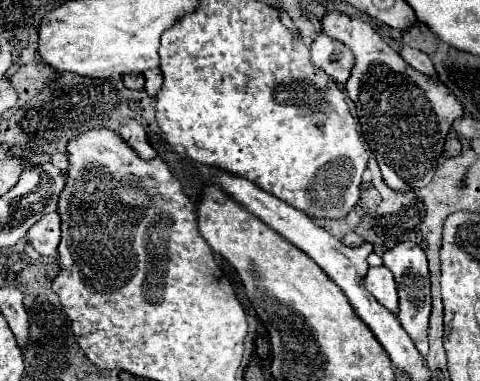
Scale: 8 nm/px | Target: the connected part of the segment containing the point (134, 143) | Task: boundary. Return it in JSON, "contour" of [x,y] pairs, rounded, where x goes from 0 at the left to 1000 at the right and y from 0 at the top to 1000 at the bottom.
{"contour":[[[265,312],[265,318],[252,328],[248,354],[290,402],[290,412],[298,412],[298,417],[319,417],[319,412],[323,412],[323,396],[319,396],[319,386],[310,381],[306,354],[302,354],[302,339],[294,333],[290,318]]]}

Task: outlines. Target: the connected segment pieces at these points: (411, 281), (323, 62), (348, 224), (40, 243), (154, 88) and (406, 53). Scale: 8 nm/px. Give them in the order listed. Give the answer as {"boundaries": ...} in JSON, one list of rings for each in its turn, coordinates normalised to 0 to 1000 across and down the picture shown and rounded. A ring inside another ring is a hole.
{"boundaries":[[[[856,633],[827,638],[819,654],[806,654],[798,669],[798,696],[823,722],[827,764],[831,764],[831,822],[827,843],[840,853],[840,864],[852,874],[877,932],[890,932],[894,921],[894,832],[898,832],[898,769],[894,769],[894,706],[890,706],[890,675],[881,654]]],[[[669,87],[652,118],[648,118],[648,150],[656,155],[656,171],[669,181],[681,181],[681,197],[690,197],[698,213],[719,218],[735,186],[740,150],[731,129],[723,129],[719,113]]],[[[735,549],[735,554],[727,554],[727,559],[723,559],[719,570],[710,570],[710,575],[681,575],[681,570],[673,570],[673,575],[652,575],[652,580],[665,580],[665,591],[669,591],[681,612],[690,612],[694,622],[715,627],[723,612],[740,606],[740,601],[752,591],[756,564],[752,564],[744,549]]],[[[98,559],[77,580],[60,606],[56,606],[56,633],[69,643],[77,664],[90,675],[119,675],[119,648],[123,648],[123,559]]],[[[310,181],[310,186],[302,186],[298,197],[302,197],[302,244],[306,244],[310,255],[323,255],[323,249],[331,244],[335,213],[340,213],[335,186],[331,186],[331,181]]],[[[835,123],[831,139],[835,139],[835,150],[840,150],[860,181],[869,181],[869,186],[877,186],[877,192],[890,192],[890,197],[906,197],[906,176],[902,176],[898,155],[894,155],[881,134],[860,129],[860,123]]]]}

